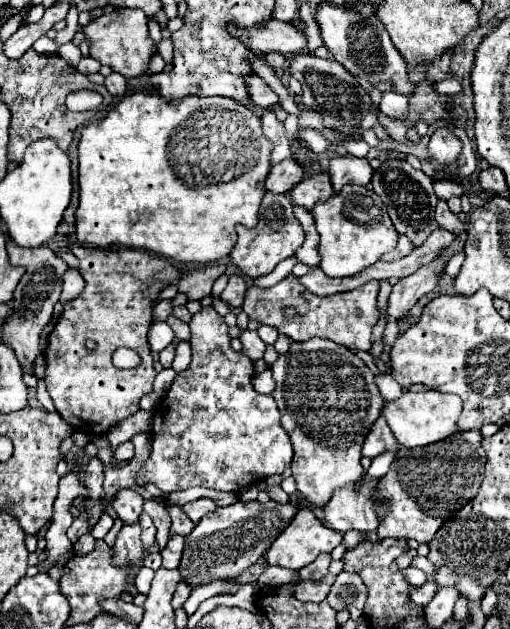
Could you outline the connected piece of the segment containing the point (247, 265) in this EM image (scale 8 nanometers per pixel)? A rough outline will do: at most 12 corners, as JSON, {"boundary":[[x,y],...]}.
{"boundary":[[266,192],[258,226],[236,226],[230,258],[270,274],[304,242],[286,194]]}

